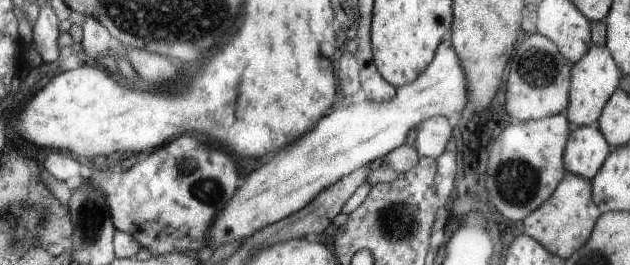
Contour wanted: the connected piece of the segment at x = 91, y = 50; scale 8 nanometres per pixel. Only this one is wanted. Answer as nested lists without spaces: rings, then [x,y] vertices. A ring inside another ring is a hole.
[[[87,16],[81,28],[83,28],[82,56],[84,59],[96,61],[99,64],[99,57],[109,56],[111,34],[93,16]]]

